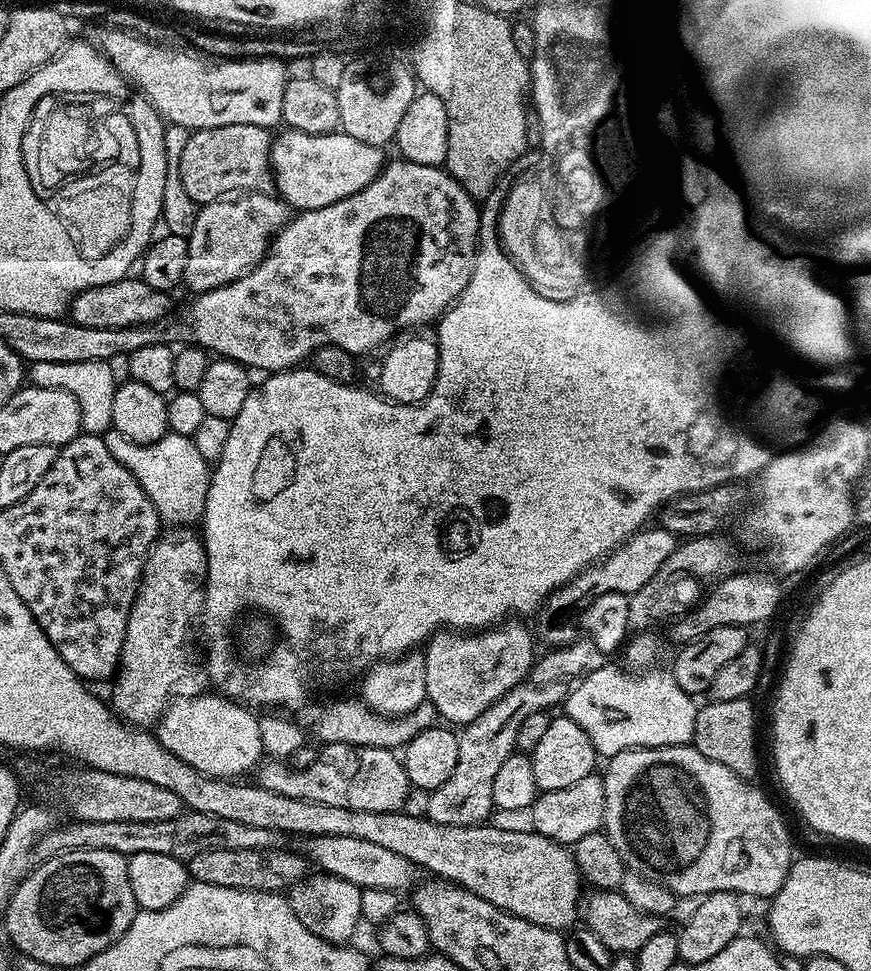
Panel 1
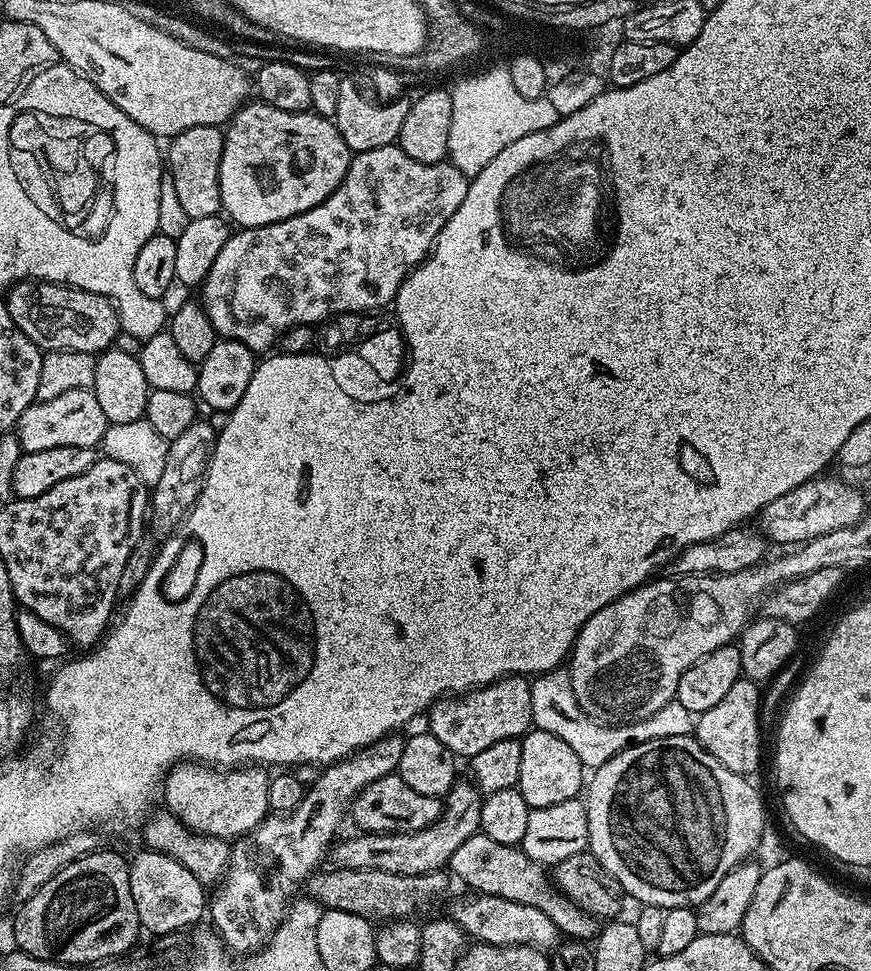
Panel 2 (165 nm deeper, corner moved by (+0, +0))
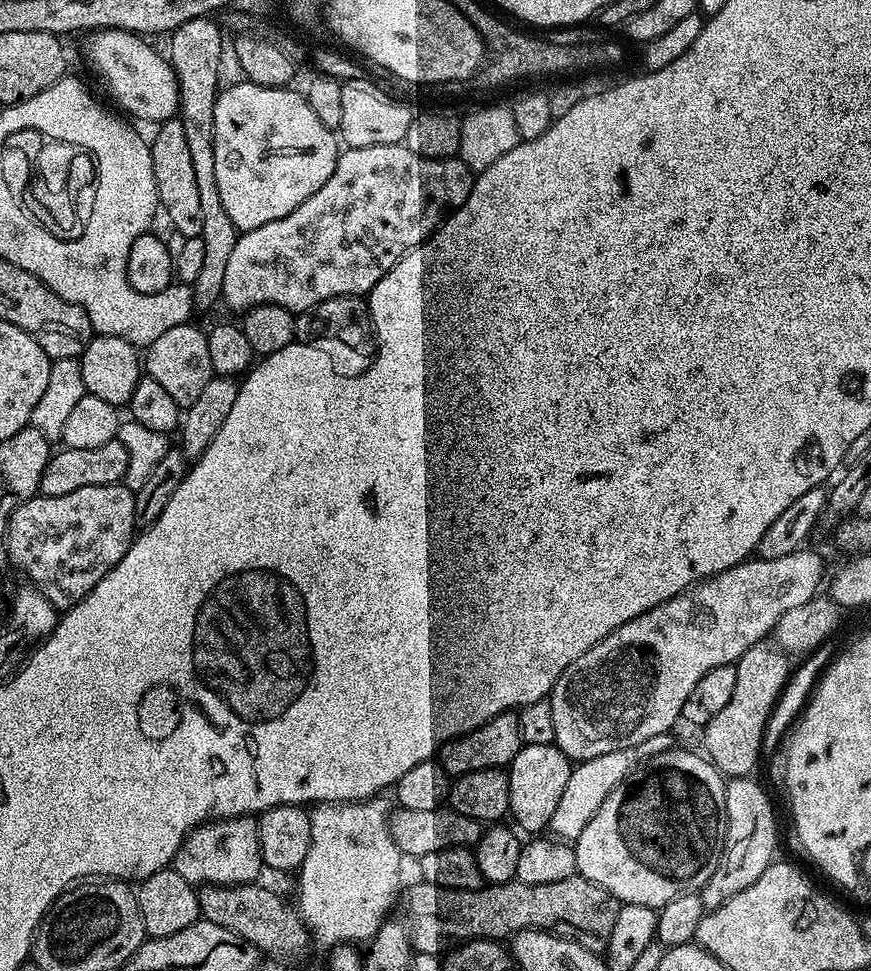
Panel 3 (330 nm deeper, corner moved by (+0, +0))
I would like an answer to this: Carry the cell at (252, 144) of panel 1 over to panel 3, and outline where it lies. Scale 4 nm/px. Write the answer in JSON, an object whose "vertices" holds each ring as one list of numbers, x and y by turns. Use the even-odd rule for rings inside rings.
{"vertices":[[178,118,163,121,160,128,150,136,152,161,154,162,154,182,160,199,160,208,168,215,173,229,187,237,198,236,202,230,202,214,198,206,198,185,194,178,194,165,190,162,190,150,186,147,186,133]]}

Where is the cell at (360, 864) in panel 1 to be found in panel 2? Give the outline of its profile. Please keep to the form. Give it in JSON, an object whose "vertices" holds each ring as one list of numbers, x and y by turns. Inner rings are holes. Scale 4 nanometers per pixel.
{"vertices":[[468,894,461,904,456,904,450,918,464,931,465,937,481,944,493,944,499,948,512,948,515,944,531,944,541,950,551,950,558,943,554,922,538,910,538,906,526,906,522,902,510,902,494,894]]}

